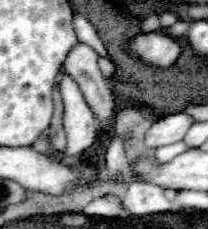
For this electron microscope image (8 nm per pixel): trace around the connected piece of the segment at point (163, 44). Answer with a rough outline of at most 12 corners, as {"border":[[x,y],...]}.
{"border":[[163,32],[137,34],[131,52],[167,68],[181,46]]}

